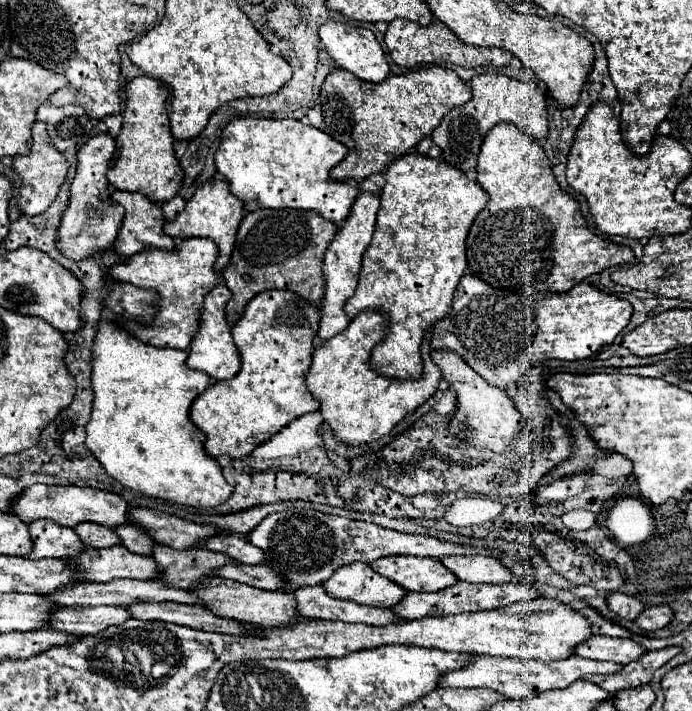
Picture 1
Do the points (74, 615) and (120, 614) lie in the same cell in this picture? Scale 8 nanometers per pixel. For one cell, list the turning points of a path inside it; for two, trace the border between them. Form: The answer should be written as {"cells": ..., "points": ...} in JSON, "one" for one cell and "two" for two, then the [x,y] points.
{"cells":"one","points":[[97,613]]}

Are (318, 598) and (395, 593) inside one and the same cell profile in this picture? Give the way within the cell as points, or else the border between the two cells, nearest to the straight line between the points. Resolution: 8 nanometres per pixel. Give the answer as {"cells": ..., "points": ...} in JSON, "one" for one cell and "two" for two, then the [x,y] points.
{"cells":"two","points":[[323,585],[323,588],[333,598],[352,600],[357,602],[357,604],[367,606],[393,609]]}

